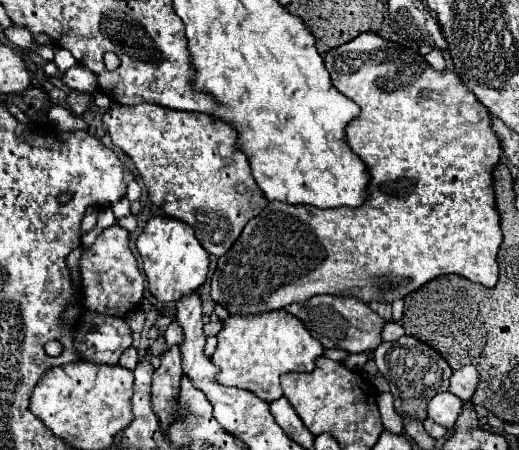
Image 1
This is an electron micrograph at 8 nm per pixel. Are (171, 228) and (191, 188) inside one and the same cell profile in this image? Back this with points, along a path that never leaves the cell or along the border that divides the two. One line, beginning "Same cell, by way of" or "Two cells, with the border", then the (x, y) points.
Two cells, with the border (166, 216), (188, 223), (194, 229), (196, 239), (206, 249), (209, 256)

